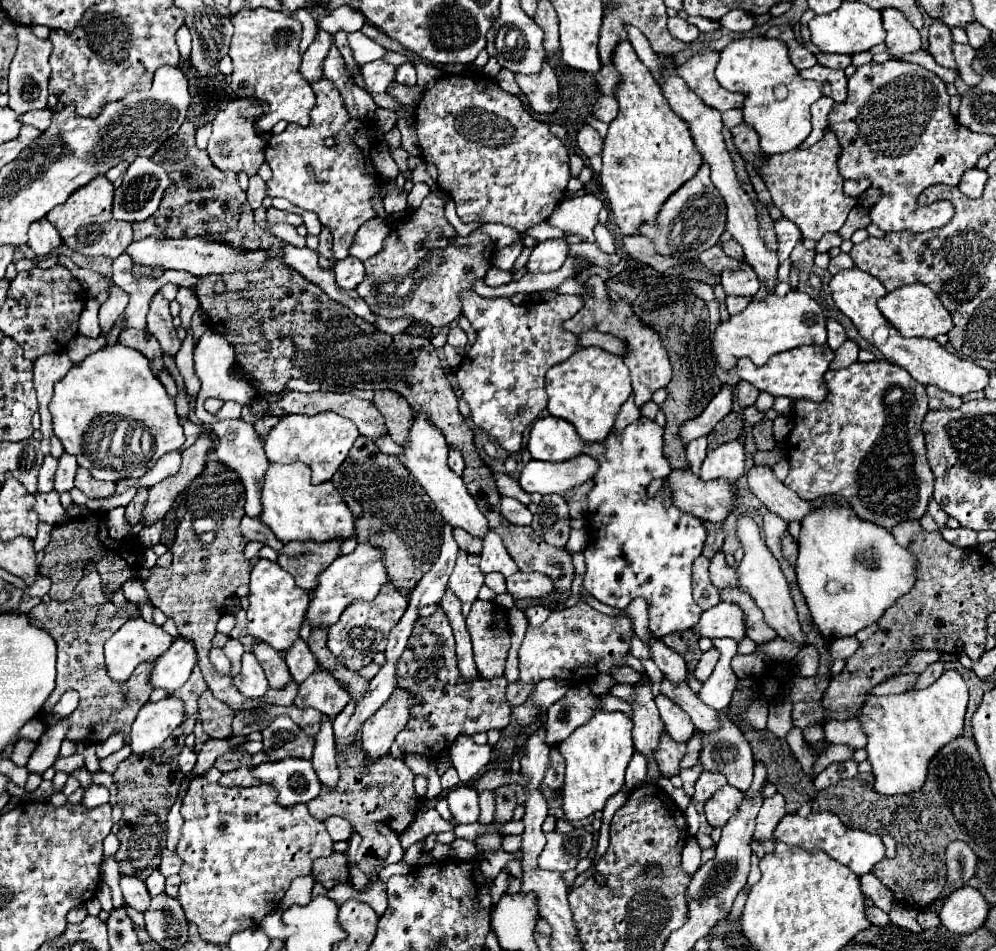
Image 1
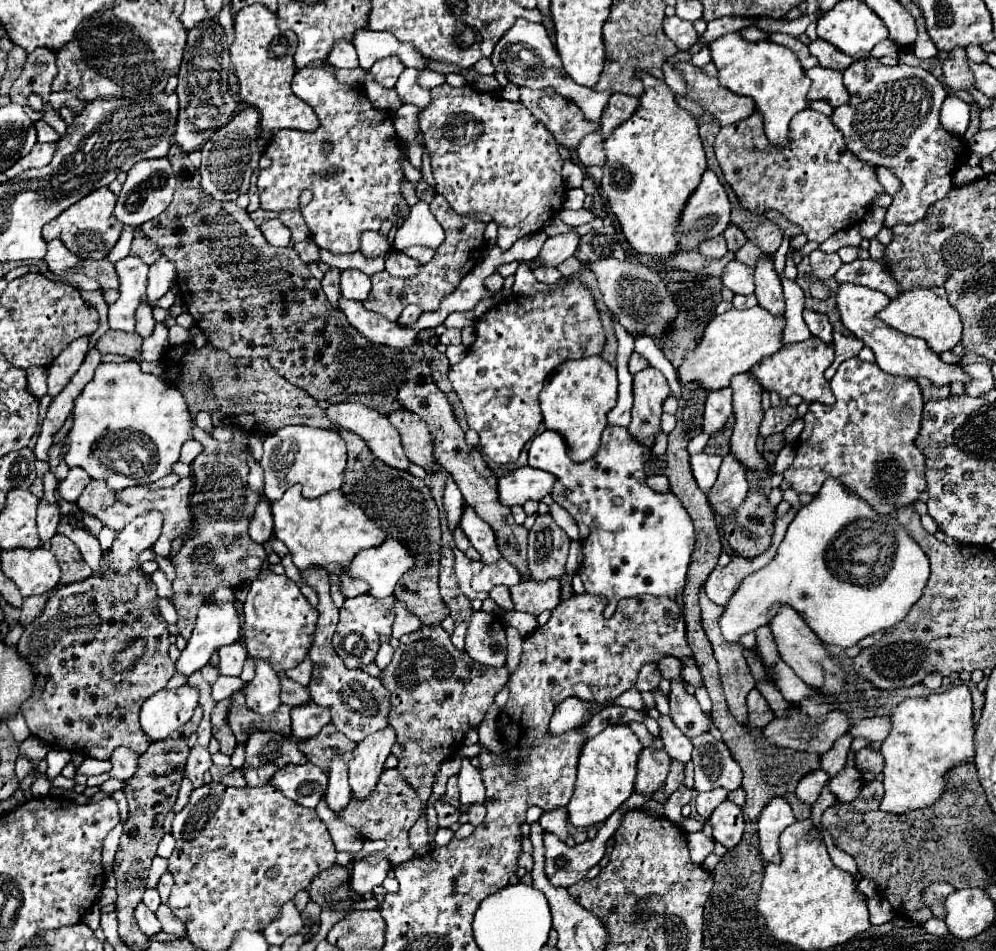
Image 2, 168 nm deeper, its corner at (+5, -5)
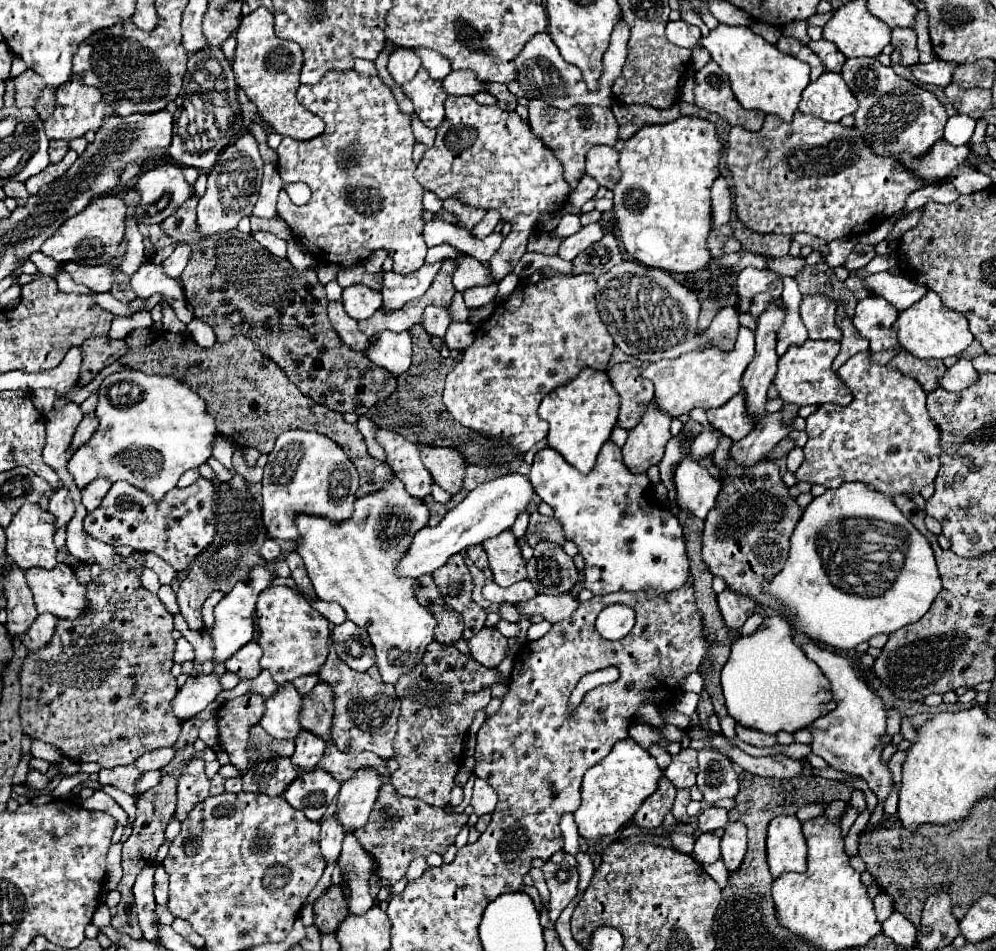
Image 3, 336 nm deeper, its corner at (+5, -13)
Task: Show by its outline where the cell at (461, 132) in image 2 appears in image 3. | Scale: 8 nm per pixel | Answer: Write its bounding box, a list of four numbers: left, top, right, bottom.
[416,97,570,279]

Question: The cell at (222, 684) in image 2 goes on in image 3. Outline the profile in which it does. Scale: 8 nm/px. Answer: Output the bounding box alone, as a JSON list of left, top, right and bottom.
[199,722,218,752]

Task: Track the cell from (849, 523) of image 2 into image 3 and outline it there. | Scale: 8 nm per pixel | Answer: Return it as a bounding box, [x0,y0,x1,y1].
[762,483,942,651]

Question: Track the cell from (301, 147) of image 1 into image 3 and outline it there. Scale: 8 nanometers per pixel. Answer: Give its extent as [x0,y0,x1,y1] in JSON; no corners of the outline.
[276,71,428,275]

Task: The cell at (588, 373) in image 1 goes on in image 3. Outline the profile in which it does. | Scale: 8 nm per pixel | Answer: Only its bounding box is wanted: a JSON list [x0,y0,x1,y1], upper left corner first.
[538,369,618,473]

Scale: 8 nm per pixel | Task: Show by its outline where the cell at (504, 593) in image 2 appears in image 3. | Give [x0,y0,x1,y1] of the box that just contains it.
[498,603,520,621]

